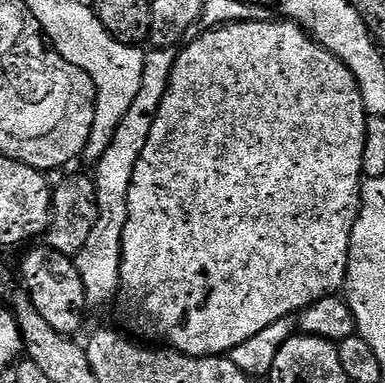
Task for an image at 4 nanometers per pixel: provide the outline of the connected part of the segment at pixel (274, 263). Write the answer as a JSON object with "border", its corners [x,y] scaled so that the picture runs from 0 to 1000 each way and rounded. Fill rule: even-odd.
{"border":[[[699,52],[686,57],[595,57],[530,81],[506,110],[470,123],[457,167],[447,178],[447,198],[436,230],[426,240],[426,261],[400,305],[395,345],[384,345],[384,376],[374,376],[374,397],[364,397],[364,418],[353,418],[353,449],[343,449],[343,491],[332,491],[332,585],[322,585],[322,627],[317,629],[317,687],[312,689],[312,752],[301,781],[306,820],[330,851],[330,864],[345,867],[361,885],[390,898],[429,898],[444,914],[512,935],[561,935],[595,927],[634,888],[665,877],[665,867],[686,867],[696,846],[717,846],[717,836],[771,822],[795,799],[808,799],[821,783],[875,770],[899,742],[899,702],[909,687],[909,629],[914,595],[930,572],[940,540],[940,420],[945,418],[945,366],[951,363],[951,311],[956,305],[938,258],[935,230],[925,198],[894,164],[857,133],[847,133],[831,112],[818,110],[803,89],[769,60],[745,52]]]}

